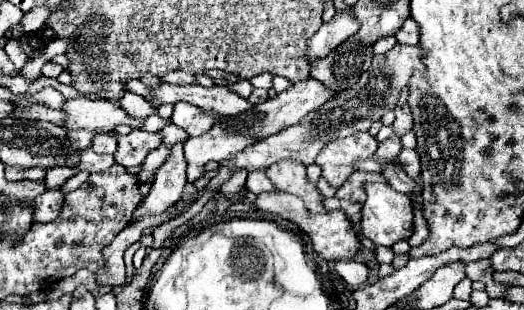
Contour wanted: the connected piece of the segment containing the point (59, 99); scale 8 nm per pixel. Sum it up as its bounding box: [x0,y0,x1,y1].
[19,88,65,108]

